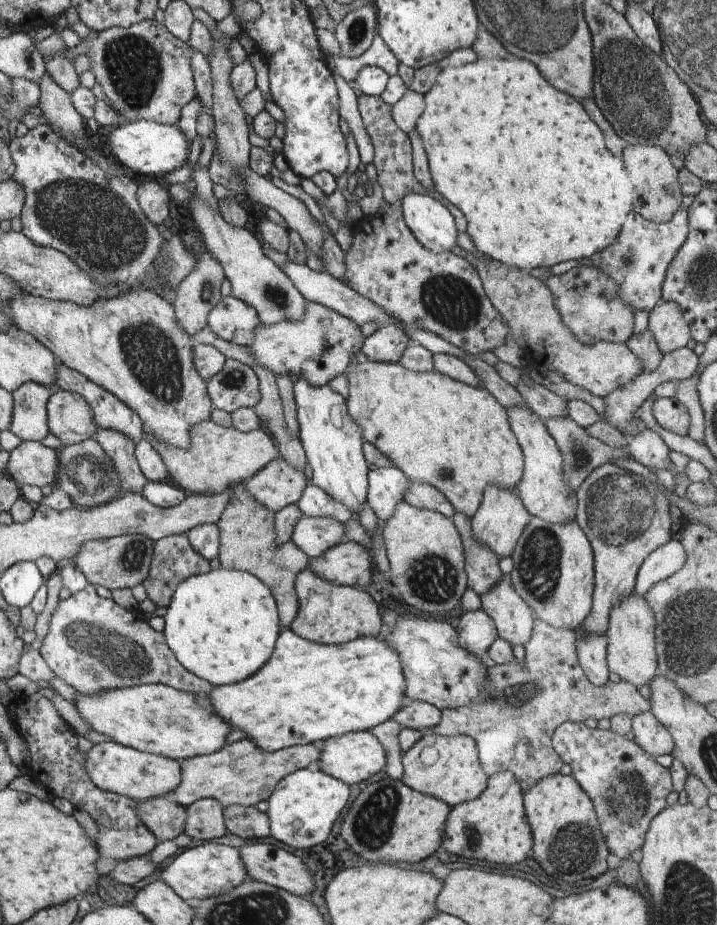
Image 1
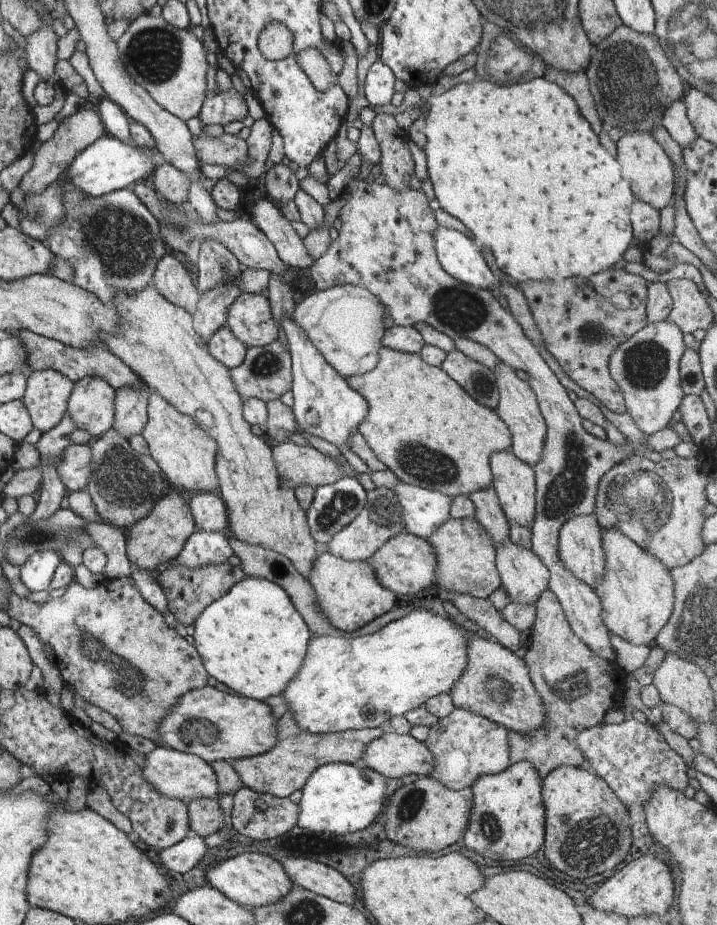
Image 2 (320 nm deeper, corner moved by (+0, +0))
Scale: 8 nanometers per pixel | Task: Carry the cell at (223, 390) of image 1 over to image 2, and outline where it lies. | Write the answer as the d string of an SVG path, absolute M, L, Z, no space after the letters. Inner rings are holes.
M276 339L261 347L248 347L244 362L240 366L231 368L231 377L244 400L256 397L267 403L279 399L282 394L292 390L292 367L291 352L283 345L282 341Z

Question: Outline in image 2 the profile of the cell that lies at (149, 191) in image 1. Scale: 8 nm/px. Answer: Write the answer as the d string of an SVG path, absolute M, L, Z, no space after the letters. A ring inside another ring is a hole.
M169 162L160 165L153 174L154 190L172 205L182 206L189 200L191 178Z

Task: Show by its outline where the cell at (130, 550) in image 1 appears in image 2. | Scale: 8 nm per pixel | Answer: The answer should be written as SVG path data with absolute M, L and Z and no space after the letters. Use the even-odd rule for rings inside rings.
M174 488L170 494L165 495L153 505L148 516L129 528L126 533L127 557L136 568L154 572L154 570L174 562L175 558L183 552L188 538L196 530L191 506L182 497L181 490Z

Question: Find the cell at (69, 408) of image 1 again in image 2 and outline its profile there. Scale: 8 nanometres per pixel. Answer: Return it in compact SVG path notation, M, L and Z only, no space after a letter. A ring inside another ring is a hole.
M84 377L75 382L66 416L74 419L78 429L92 434L92 440L96 439L115 424L116 396L116 388L104 377Z

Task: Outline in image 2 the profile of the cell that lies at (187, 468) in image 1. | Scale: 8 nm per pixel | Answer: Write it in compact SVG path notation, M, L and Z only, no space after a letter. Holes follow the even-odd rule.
M153 391L149 396L145 427L141 435L149 446L150 456L159 464L163 476L178 490L214 492L219 486L219 475L215 473L219 446L196 422L172 406L163 395Z

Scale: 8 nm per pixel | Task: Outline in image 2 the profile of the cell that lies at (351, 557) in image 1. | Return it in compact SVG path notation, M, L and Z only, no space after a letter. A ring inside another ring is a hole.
M406 531L388 539L368 560L382 586L400 596L418 596L435 584L437 558L432 544Z

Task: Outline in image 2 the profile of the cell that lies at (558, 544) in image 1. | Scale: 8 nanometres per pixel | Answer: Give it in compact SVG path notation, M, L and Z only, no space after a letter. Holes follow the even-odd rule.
M576 514L561 526L559 557L574 576L593 589L602 580L606 559L596 514Z

